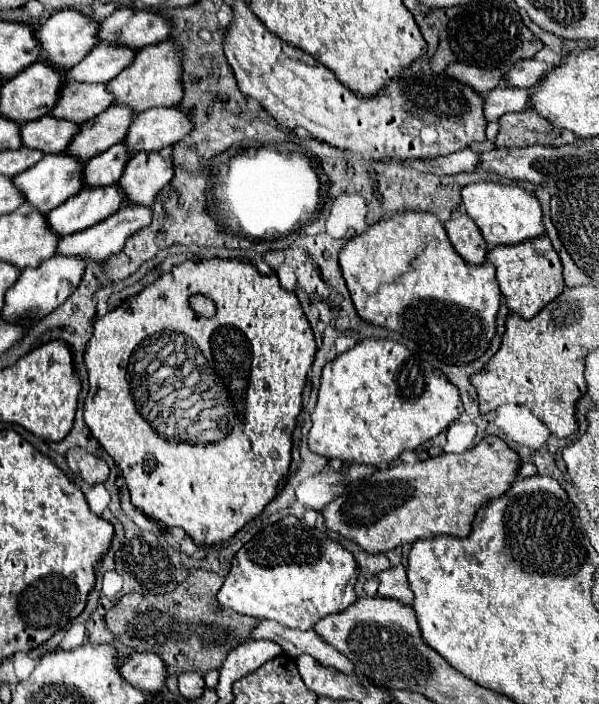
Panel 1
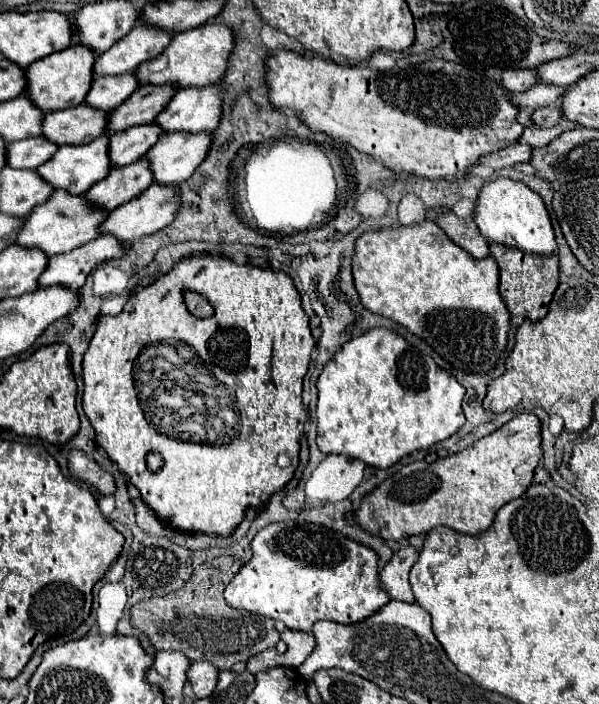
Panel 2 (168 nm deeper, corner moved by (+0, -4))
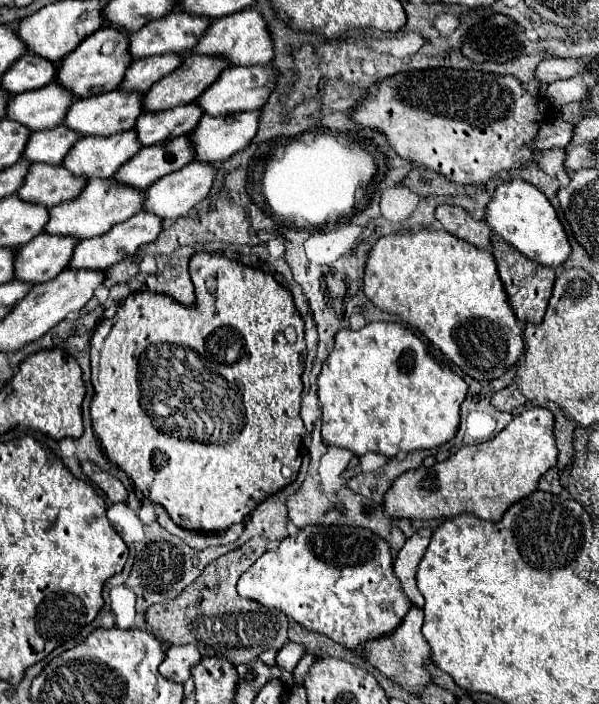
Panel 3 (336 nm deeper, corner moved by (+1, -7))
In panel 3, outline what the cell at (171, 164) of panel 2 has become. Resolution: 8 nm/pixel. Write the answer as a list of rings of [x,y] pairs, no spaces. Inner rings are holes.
[[[260,109],[226,117],[204,115],[198,127],[190,133],[196,147],[194,159],[204,163],[222,163],[226,157],[242,151],[258,131],[258,117],[262,117]]]

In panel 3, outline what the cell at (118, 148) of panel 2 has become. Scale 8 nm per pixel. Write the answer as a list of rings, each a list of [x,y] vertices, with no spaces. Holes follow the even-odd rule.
[[[194,103],[180,105],[168,111],[146,111],[138,117],[136,133],[142,145],[154,145],[158,141],[162,143],[180,135],[188,135],[190,131],[194,131],[200,117],[202,109],[198,109],[198,105]]]

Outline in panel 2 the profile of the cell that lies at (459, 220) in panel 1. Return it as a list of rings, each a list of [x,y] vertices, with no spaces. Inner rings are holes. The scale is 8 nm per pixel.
[[[449,212],[447,216],[441,216],[437,220],[437,224],[443,228],[443,232],[451,238],[451,242],[455,242],[457,246],[461,246],[465,252],[469,252],[473,258],[481,260],[489,256],[489,246],[487,240],[481,236],[479,228],[475,226],[473,218],[459,218],[453,212]]]

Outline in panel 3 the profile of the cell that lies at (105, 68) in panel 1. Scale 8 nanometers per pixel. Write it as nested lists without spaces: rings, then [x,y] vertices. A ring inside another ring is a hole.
[[[172,11],[170,15],[150,21],[130,35],[130,53],[134,59],[162,53],[186,53],[210,27],[208,17]]]

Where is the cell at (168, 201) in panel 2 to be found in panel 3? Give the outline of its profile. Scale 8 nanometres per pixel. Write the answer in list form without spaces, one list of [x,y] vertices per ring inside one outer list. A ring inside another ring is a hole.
[[[190,161],[186,167],[170,173],[170,175],[166,175],[162,179],[158,179],[154,185],[148,187],[144,209],[160,215],[162,219],[178,219],[178,217],[184,217],[198,201],[202,201],[210,193],[212,183],[214,183],[214,177],[216,177],[216,171],[218,169],[212,163]]]

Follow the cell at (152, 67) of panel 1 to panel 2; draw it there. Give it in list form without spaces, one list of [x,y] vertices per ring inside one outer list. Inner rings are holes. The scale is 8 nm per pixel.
[[[209,22],[199,28],[175,34],[173,40],[169,42],[169,46],[157,58],[141,62],[133,74],[139,82],[139,86],[147,86],[147,84],[153,84],[153,86],[171,84],[175,88],[207,86],[207,84],[213,84],[225,72],[231,46],[233,46],[231,30],[223,24]]]

